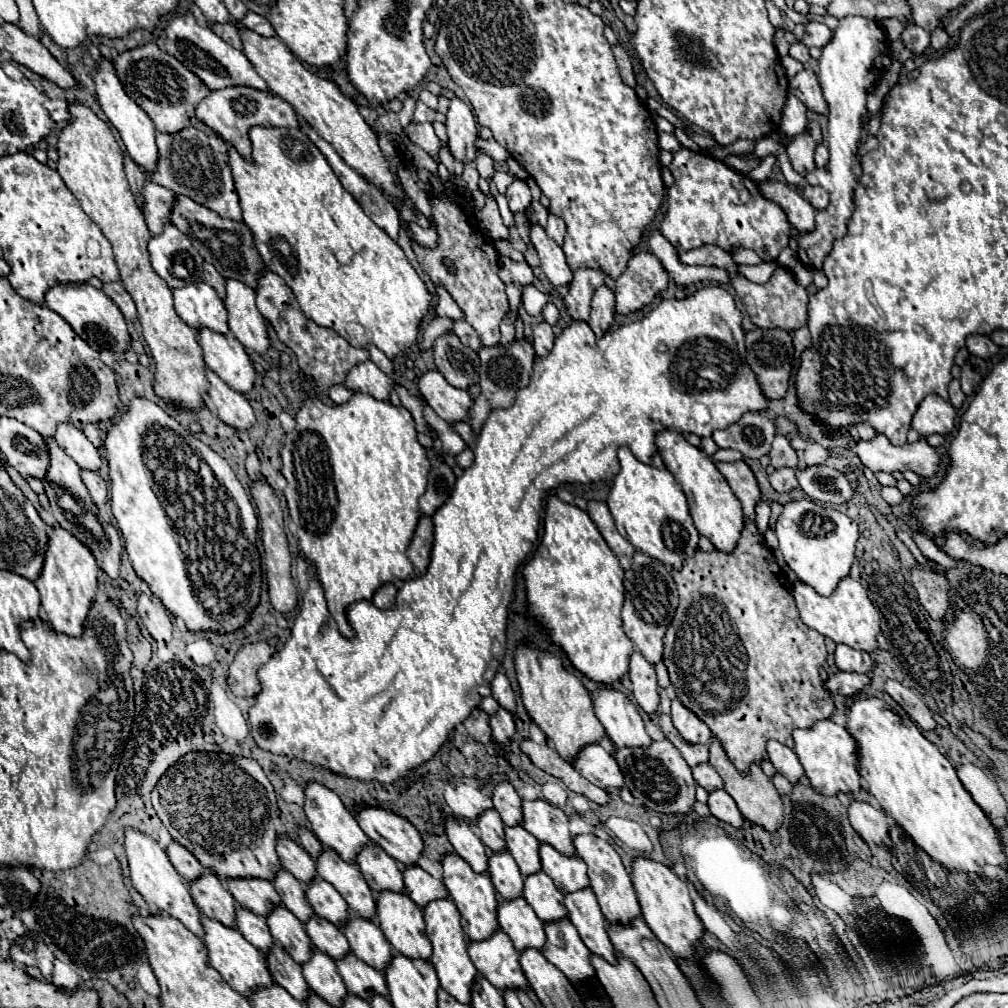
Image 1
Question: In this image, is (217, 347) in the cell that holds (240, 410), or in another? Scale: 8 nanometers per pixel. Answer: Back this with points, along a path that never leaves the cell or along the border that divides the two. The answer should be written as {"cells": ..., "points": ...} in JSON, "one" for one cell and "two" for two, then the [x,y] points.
{"cells":"two","points":[[208,369],[213,370],[233,390],[244,393]]}

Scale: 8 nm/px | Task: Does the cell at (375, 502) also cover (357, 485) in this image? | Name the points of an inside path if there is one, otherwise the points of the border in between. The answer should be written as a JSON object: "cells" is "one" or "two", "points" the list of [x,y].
{"cells":"one","points":[[373,503]]}

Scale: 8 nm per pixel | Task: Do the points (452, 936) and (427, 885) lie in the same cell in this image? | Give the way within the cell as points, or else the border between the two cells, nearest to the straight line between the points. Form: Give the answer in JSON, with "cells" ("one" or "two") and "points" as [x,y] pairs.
{"cells":"two","points":[[422,907],[426,906],[431,900],[438,900],[441,898],[448,897]]}

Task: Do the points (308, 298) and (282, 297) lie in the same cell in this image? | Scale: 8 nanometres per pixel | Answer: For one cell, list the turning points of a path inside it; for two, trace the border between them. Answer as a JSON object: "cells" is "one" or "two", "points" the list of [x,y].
{"cells":"two","points":[[266,269],[278,274],[285,281],[285,284],[291,288],[301,310],[307,318],[310,318],[319,326],[332,328],[345,339]]}

